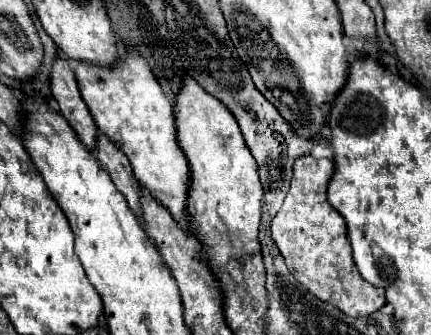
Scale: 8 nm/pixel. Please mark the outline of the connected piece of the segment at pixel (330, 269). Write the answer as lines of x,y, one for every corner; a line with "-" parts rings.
310,155
296,159
290,191
280,213
272,219
272,239
286,267
314,297
332,303
350,317
366,317
378,311
386,303
386,297
382,289
364,281
354,265
346,239
346,221
326,197
332,175
334,163
330,159
314,159

